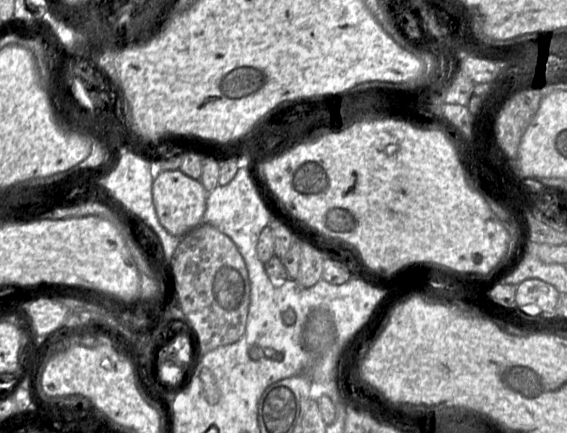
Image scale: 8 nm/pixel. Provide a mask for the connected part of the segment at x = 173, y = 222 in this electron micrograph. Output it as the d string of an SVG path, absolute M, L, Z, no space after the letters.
M178 170L161 171L152 184L154 207L161 225L172 235L183 237L202 223L208 193L200 180Z

